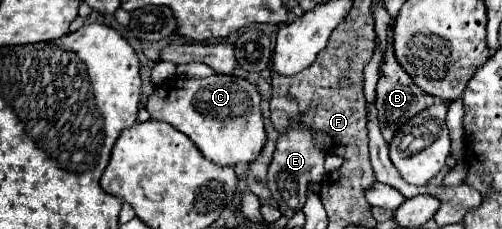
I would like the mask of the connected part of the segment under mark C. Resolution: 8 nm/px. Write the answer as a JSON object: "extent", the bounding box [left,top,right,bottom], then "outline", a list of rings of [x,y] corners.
{"extent":[145,75,265,165],"outline":[[[213,75],[207,79],[197,77],[171,77],[157,85],[145,101],[151,119],[165,121],[177,131],[185,133],[205,155],[217,165],[251,163],[265,145],[265,127],[259,109],[261,97],[257,87],[247,79],[233,75]]]}

